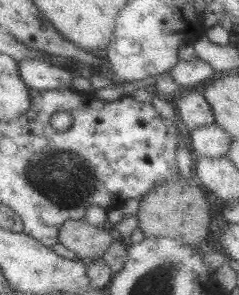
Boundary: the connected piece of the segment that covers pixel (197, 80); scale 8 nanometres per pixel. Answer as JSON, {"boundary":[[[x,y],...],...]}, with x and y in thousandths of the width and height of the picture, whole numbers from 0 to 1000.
{"boundary":[[[749,200],[703,237],[703,251],[762,305],[808,302],[824,285],[858,285],[891,264],[891,247],[908,244],[841,200],[803,207]]]}

